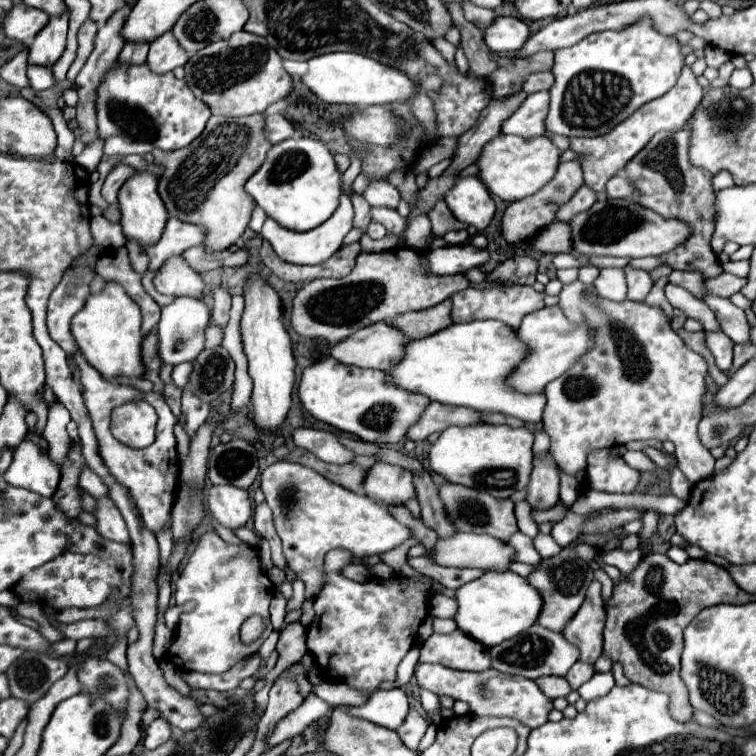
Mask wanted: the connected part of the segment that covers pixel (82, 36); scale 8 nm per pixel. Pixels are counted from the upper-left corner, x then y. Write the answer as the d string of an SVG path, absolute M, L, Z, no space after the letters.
M86 20L86 22L80 26L80 30L78 30L78 54L76 54L74 64L72 64L70 70L68 70L68 76L66 76L68 80L74 82L76 74L80 72L80 68L82 68L84 62L86 62L86 58L90 56L90 52L92 52L92 48L94 48L94 34L96 34L96 30L98 30L98 24L92 22L92 20Z

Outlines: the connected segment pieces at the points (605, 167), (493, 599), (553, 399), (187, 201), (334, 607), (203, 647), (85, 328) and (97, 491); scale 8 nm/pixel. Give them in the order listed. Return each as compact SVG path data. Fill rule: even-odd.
M684 66L676 86L668 94L644 104L640 110L634 112L634 116L630 116L628 120L618 124L612 132L608 132L604 136L596 136L596 138L570 138L570 150L578 152L582 156L580 164L582 164L582 170L584 170L584 182L590 188L596 190L598 200L606 200L606 192L604 192L606 182L612 176L616 176L616 172L622 170L626 166L626 162L634 154L638 154L650 142L650 138L656 132L660 132L660 130L680 130L684 126L684 122L696 110L696 104L700 104L702 96L704 96L704 92L702 92L702 86L696 82L694 72L690 70L690 66Z
M504 570L504 572L486 572L484 576L460 586L456 590L456 604L458 610L454 614L454 620L462 632L468 632L474 640L480 644L492 648L504 640L510 640L512 636L520 634L522 630L530 628L542 608L540 594L528 584L526 578Z
M580 280L566 284L558 294L558 306L564 316L568 316L568 320L574 324L588 324L596 340L590 352L580 356L580 360L576 360L576 364L566 374L552 380L544 390L548 402L544 408L542 424L552 440L550 452L560 464L560 470L570 476L582 472L586 468L588 452L596 448L618 446L632 440L670 440L676 444L678 468L684 472L684 476L688 476L688 480L692 480L692 484L712 476L716 460L710 450L700 444L698 436L704 378L708 374L706 360L690 350L684 340L670 328L670 322L662 308L634 300L612 302L596 294L598 292L594 284L584 284Z
M256 114L248 118L212 116L204 132L186 148L174 152L154 150L154 160L166 168L158 180L158 194L168 214L182 222L206 226L206 250L218 252L230 248L246 230L256 206L244 190L244 184L264 164L270 148L264 136L264 116Z
M330 550L324 560L324 584L314 598L316 618L308 626L308 652L314 656L316 664L322 668L324 676L330 680L346 682L348 686L360 692L376 692L382 682L396 682L396 668L400 660L414 646L418 626L428 614L428 598L432 594L434 580L408 580L408 578L390 578L388 584L382 580L354 582L342 574L342 568L352 562L348 550Z
M208 530L200 536L192 556L188 558L180 578L176 580L176 604L182 606L186 602L194 602L192 612L180 614L178 634L172 646L168 648L168 660L180 670L194 670L194 672L210 672L222 674L240 662L244 656L250 656L260 650L262 642L270 636L270 600L272 600L274 586L264 574L260 566L258 550L242 544L232 546L226 544L216 530ZM260 614L266 620L266 630L260 640L252 644L240 642L240 624L252 616Z
M106 282L106 288L92 294L84 308L72 318L72 336L88 360L106 380L116 378L144 378L142 362L142 330L140 308L116 282Z
M84 468L80 474L80 486L94 498L108 498L108 486L100 480L100 476L96 476L90 468Z

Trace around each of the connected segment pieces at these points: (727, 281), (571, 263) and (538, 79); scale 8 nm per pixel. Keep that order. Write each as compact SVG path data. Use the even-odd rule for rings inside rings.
M720 274L716 278L710 278L704 282L704 290L708 296L720 296L730 298L732 294L740 292L740 288L746 284L746 278L734 276L734 274Z
M571 253L555 254L553 264L557 269L570 267L581 268L583 266L580 261Z
M534 72L534 74L528 74L524 78L524 84L522 84L522 90L526 94L532 94L532 92L538 92L538 90L548 90L554 82L554 76L552 72Z

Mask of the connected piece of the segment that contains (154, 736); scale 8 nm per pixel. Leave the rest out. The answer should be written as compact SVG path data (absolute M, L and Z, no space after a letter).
M156 718L148 728L146 728L146 738L144 738L144 746L148 750L154 750L158 748L160 744L164 744L168 738L170 738L172 730L170 730L170 724L164 720L164 718Z

